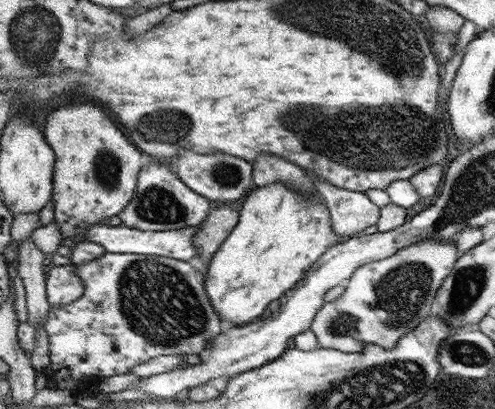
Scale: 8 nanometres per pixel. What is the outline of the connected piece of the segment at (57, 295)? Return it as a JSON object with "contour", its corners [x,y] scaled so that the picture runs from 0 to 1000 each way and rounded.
{"contour":[[[149,643],[107,650],[95,687],[99,736],[107,753],[160,736],[174,719],[178,702]]]}

